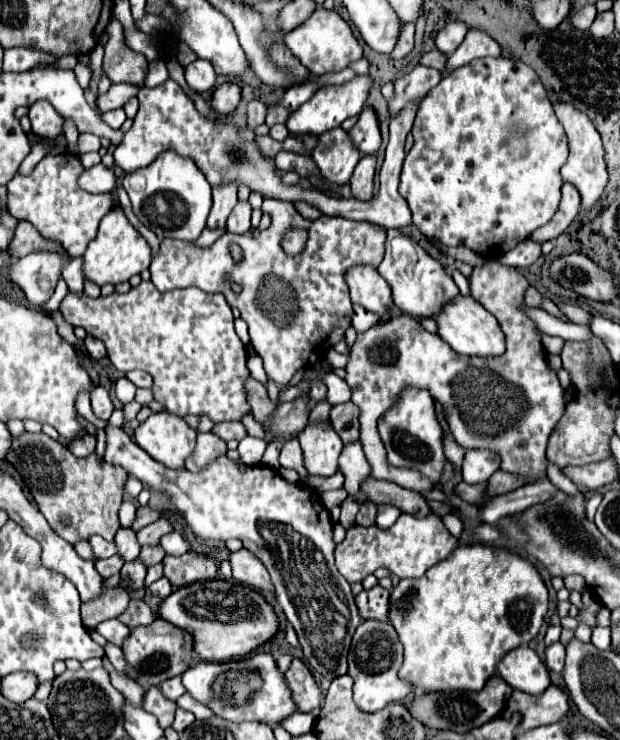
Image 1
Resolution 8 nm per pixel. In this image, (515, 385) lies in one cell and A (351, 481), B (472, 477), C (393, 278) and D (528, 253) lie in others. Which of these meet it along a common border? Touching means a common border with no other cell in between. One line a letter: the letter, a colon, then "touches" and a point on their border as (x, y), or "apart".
A: touches (365, 457)
B: touches (488, 451)
C: touches (407, 313)
D: touches (507, 266)

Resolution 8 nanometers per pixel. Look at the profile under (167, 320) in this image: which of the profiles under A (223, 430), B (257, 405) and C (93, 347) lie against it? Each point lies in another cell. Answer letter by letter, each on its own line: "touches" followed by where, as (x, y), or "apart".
A: touches (227, 420)
B: touches (245, 393)
C: touches (101, 342)

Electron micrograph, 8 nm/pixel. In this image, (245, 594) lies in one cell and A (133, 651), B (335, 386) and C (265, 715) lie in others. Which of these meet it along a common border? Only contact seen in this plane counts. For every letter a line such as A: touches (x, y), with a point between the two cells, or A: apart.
A: touches (184, 630)
B: apart
C: touches (225, 660)

